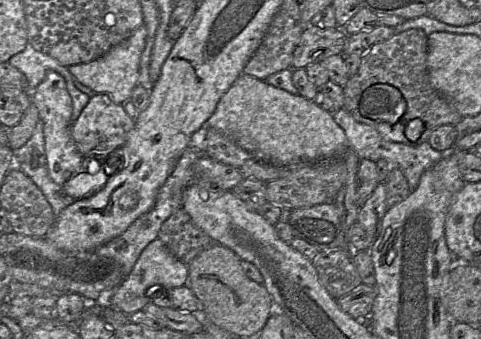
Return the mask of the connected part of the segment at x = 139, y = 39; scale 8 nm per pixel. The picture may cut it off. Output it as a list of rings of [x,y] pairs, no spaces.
[[[143,24],[129,38],[113,46],[103,56],[87,63],[71,65],[68,70],[77,81],[93,90],[96,95],[104,95],[112,102],[122,104],[130,99],[132,90],[138,85],[139,65],[146,36],[147,28]]]

